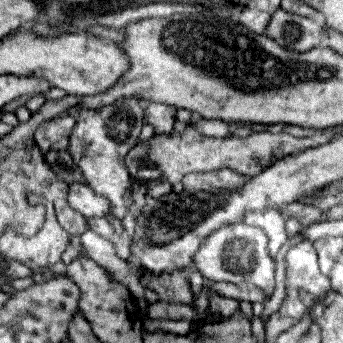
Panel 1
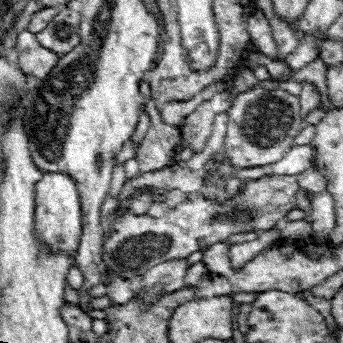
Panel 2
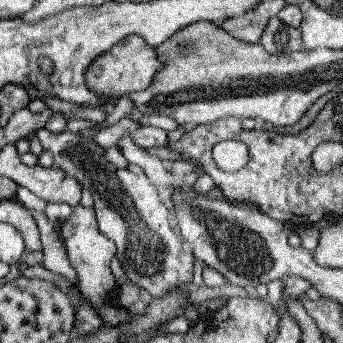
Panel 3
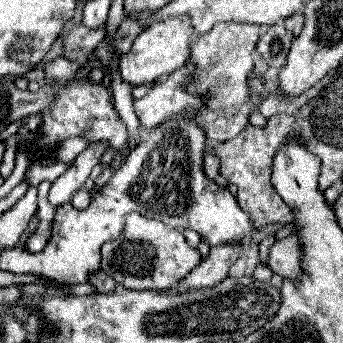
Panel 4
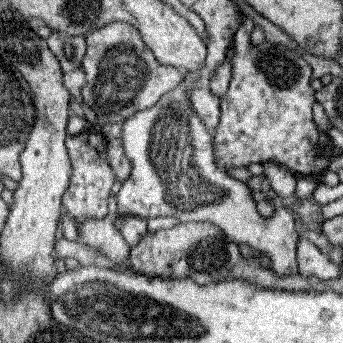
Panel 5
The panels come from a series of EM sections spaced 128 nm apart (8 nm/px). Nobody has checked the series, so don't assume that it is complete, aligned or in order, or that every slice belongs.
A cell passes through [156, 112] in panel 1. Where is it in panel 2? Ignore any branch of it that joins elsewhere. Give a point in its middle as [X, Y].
[174, 177]

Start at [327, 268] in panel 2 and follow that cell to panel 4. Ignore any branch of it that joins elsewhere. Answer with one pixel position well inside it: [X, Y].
[163, 180]

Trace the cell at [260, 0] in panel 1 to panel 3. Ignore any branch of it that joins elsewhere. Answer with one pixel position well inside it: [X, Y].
[249, 26]

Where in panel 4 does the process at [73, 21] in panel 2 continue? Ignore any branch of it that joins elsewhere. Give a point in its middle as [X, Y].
[274, 46]

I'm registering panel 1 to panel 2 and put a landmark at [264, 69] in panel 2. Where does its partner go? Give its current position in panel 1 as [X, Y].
[291, 240]

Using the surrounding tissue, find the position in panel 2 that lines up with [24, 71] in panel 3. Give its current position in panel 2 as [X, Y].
[42, 294]

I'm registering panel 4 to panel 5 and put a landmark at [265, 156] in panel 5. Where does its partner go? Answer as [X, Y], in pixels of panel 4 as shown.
[77, 156]

